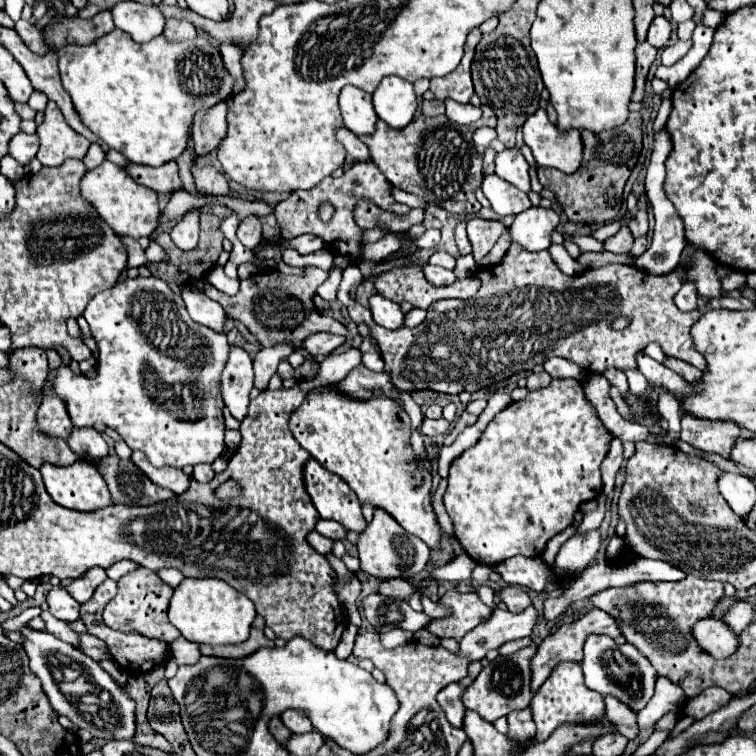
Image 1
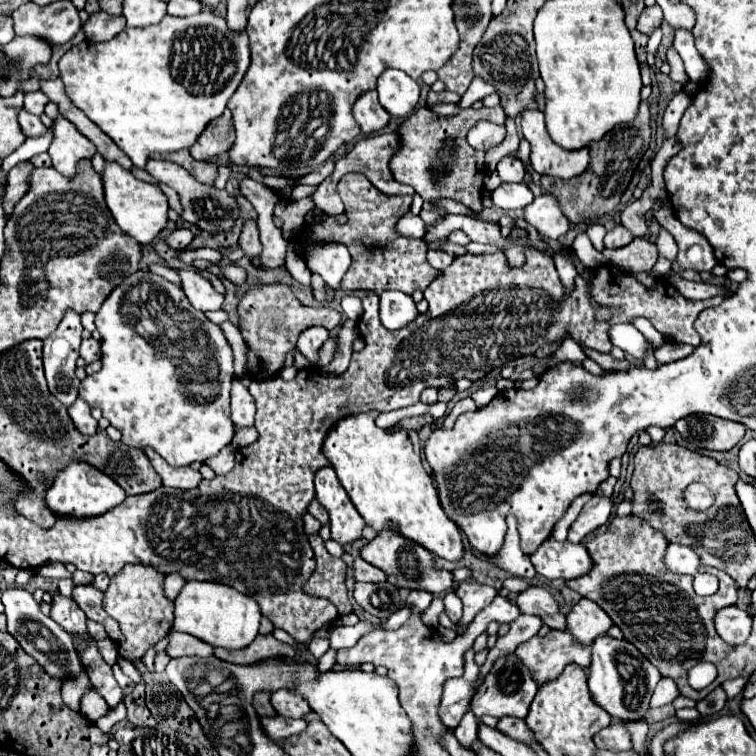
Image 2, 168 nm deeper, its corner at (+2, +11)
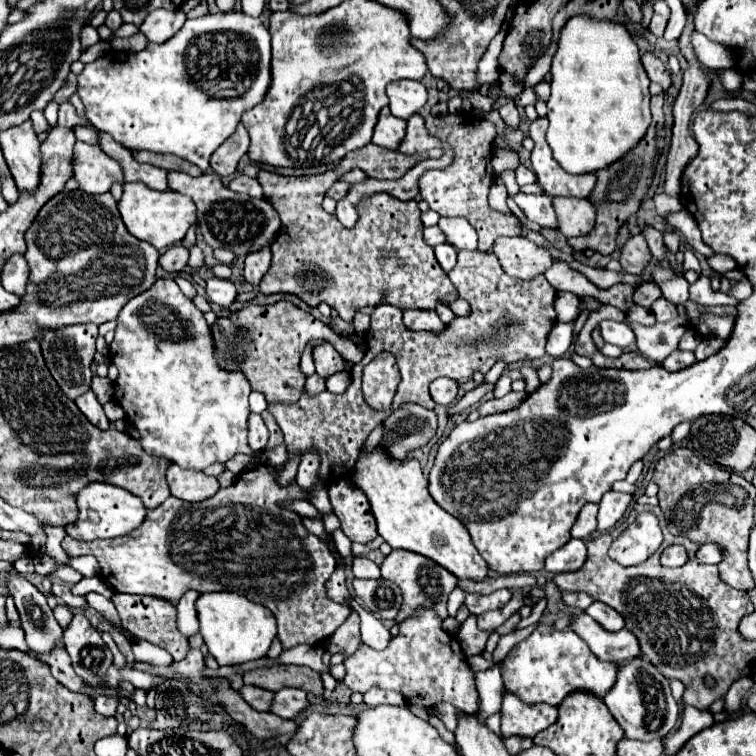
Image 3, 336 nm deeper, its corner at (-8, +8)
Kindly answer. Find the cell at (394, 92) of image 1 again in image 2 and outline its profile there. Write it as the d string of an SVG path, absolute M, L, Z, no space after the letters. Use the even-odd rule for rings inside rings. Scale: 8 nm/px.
M384 70L378 78L380 104L390 116L408 116L420 100L420 86L402 70Z

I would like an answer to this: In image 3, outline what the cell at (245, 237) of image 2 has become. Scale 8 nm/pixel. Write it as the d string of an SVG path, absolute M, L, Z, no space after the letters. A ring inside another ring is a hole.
M270 247L254 251L252 255L246 255L246 261L244 261L244 279L250 281L250 283L254 283L254 285L260 283L262 275L270 267L270 259L272 259Z

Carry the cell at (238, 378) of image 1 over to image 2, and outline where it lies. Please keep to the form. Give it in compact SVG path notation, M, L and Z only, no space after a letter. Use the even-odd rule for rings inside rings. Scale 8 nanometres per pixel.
M234 380L234 384L232 384L232 422L234 422L234 428L254 426L254 412L256 412L254 398L238 380Z

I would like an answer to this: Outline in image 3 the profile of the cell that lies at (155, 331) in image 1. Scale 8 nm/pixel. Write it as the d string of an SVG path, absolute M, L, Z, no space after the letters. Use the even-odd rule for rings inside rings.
M156 279L148 291L136 295L122 307L108 357L118 367L114 401L124 409L126 423L138 429L144 451L196 471L202 471L212 463L226 463L236 453L248 455L246 421L250 415L250 383L244 379L242 371L224 371L216 363L212 329L206 323L204 313L180 291L176 281Z

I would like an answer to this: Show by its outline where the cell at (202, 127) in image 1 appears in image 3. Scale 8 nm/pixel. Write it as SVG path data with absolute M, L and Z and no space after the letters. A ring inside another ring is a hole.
M240 123L234 131L232 137L228 137L214 153L210 159L210 167L214 169L214 173L218 173L220 177L228 177L236 171L238 161L246 155L248 151L248 133L244 129L244 125Z

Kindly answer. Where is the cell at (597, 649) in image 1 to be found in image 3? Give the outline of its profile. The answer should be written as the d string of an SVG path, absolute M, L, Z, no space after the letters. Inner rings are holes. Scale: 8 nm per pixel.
M644 657L618 665L616 683L602 701L620 723L628 739L664 739L678 719L678 705L670 693L670 681L664 679L664 675L660 675L660 671L656 671L656 667L652 667L652 663L648 663Z

